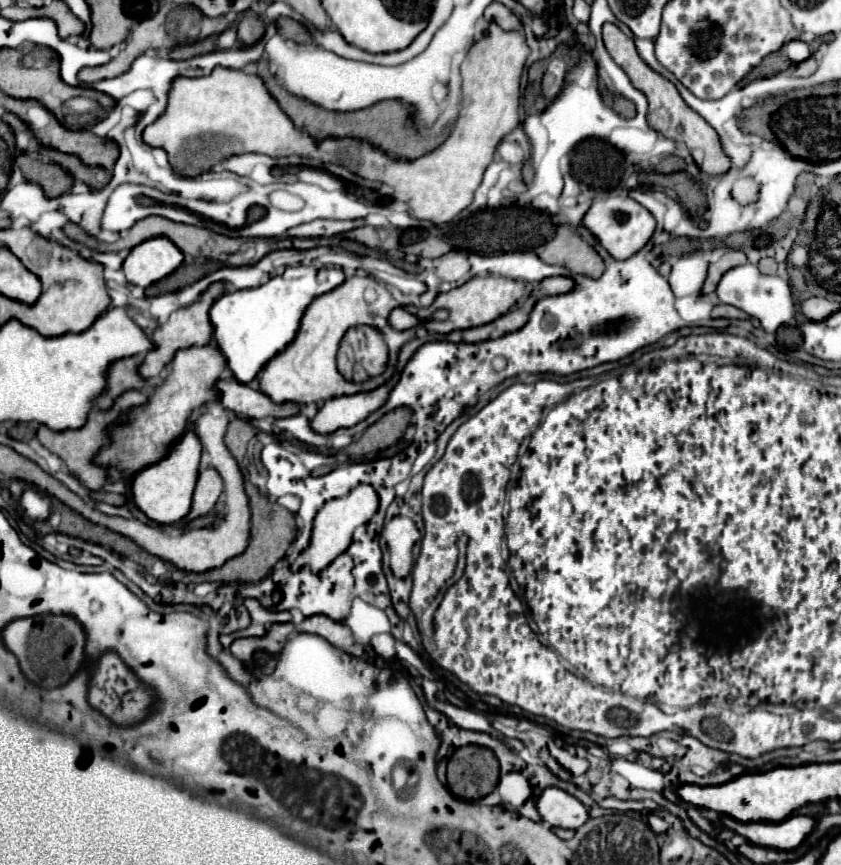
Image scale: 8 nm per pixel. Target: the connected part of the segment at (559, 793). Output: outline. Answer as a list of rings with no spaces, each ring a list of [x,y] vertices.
[[[546,787],[536,799],[536,809],[540,817],[552,827],[578,829],[584,825],[584,821],[588,821],[586,807],[576,797],[558,787]]]

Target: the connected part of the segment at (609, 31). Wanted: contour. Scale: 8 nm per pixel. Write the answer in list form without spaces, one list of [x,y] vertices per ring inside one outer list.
[[[606,23],[602,27],[602,37],[604,37],[604,45],[606,45],[606,51],[610,53],[610,57],[624,69],[624,73],[628,75],[632,85],[646,95],[646,99],[648,99],[648,125],[654,131],[662,133],[664,137],[674,139],[678,143],[684,143],[704,173],[708,173],[708,175],[726,173],[730,169],[730,159],[724,157],[720,137],[716,137],[716,131],[698,113],[692,113],[692,109],[688,109],[688,105],[684,105],[684,101],[680,101],[676,87],[668,79],[664,79],[662,75],[654,73],[640,59],[636,47],[634,47],[634,41],[630,37],[626,37],[614,23]]]

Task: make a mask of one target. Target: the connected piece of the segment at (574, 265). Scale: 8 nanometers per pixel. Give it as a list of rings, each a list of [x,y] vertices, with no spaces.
[[[566,223],[558,225],[554,237],[548,243],[536,247],[534,253],[548,265],[562,265],[572,273],[582,273],[592,279],[604,273],[604,261],[596,249]]]

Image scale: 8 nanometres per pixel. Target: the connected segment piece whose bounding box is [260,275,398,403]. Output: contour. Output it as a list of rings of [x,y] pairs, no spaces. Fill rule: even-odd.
[[[358,275],[346,279],[334,291],[316,297],[302,317],[296,339],[260,371],[260,391],[264,391],[274,403],[324,403],[340,395],[364,391],[364,383],[350,383],[336,369],[336,351],[340,339],[352,325],[372,325],[376,315],[388,317],[394,307],[398,307],[398,301],[384,285],[372,277]]]

